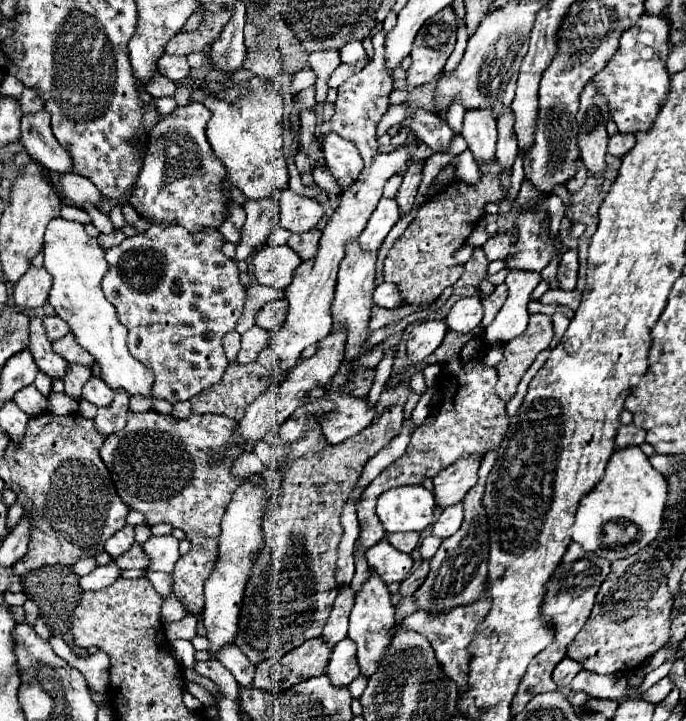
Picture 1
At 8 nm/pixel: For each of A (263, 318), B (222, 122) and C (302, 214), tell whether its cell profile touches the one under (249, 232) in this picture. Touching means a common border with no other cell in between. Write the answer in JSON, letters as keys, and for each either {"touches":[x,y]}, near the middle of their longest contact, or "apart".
{"A":"apart","B":{"touches":[264,197]},"C":{"touches":[278,206]}}

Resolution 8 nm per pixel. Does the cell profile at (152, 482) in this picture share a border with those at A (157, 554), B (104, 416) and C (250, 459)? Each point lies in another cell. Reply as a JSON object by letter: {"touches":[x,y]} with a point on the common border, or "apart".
{"A":{"touches":[176,564]},"B":{"touches":[121,428]},"C":{"touches":[243,476]}}

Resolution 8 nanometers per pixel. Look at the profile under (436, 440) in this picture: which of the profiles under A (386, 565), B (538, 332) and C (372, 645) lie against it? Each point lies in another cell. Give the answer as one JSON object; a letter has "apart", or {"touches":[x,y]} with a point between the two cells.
{"A":{"touches":[368,549]},"B":{"touches":[495,386]},"C":{"touches":[363,582]}}

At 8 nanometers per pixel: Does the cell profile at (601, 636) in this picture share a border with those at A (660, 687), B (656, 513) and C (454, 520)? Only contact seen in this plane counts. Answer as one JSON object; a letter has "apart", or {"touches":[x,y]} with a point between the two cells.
{"A":"apart","B":{"touches":[632,554]},"C":"apart"}

